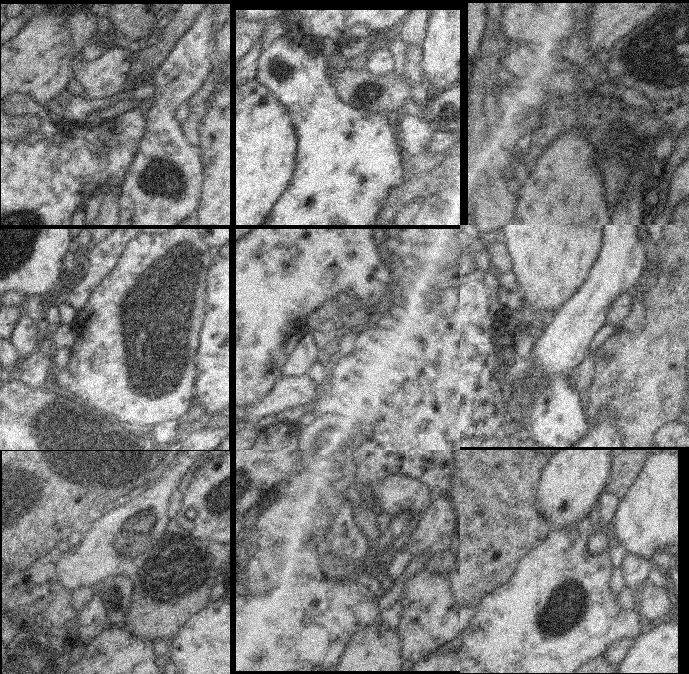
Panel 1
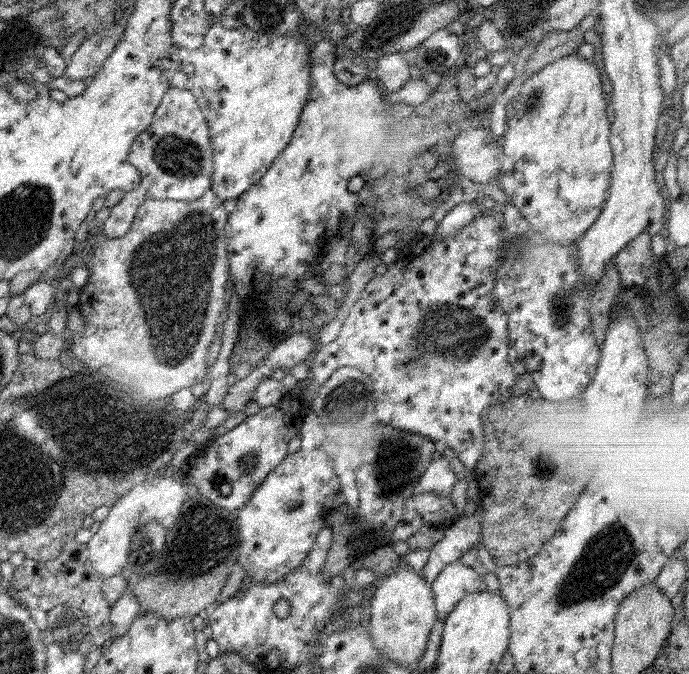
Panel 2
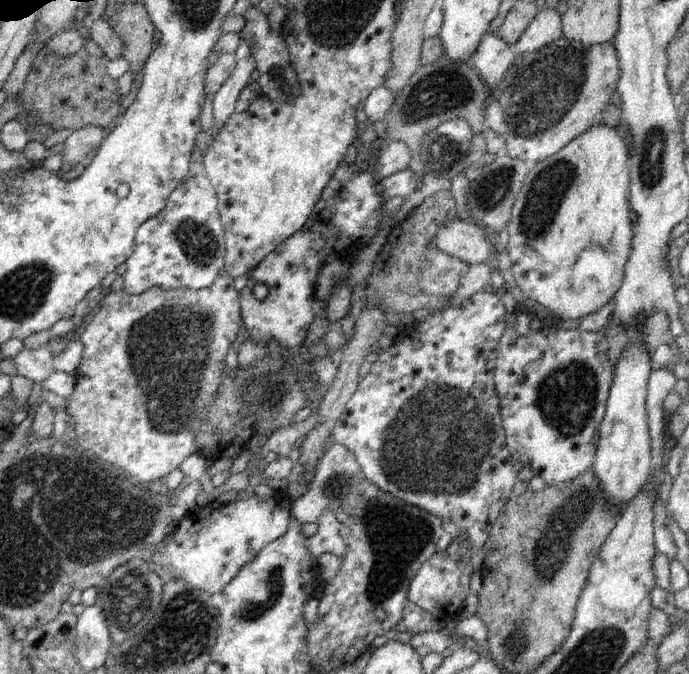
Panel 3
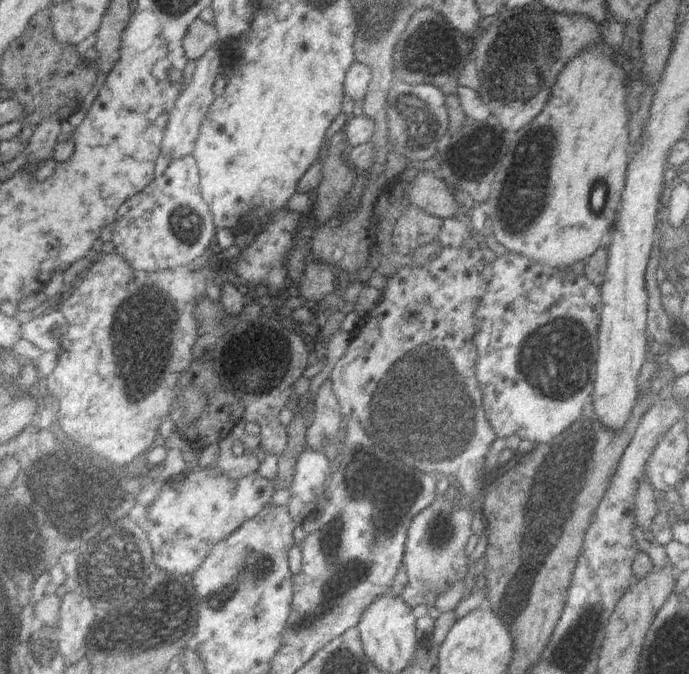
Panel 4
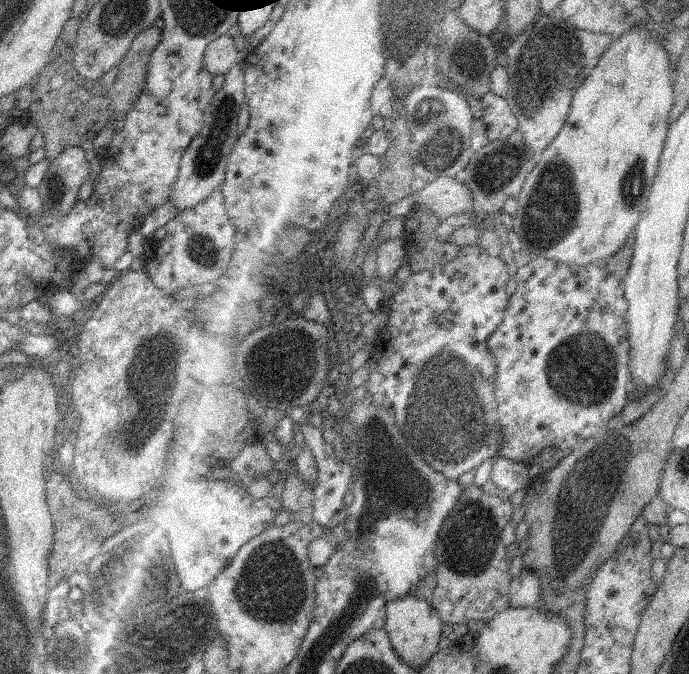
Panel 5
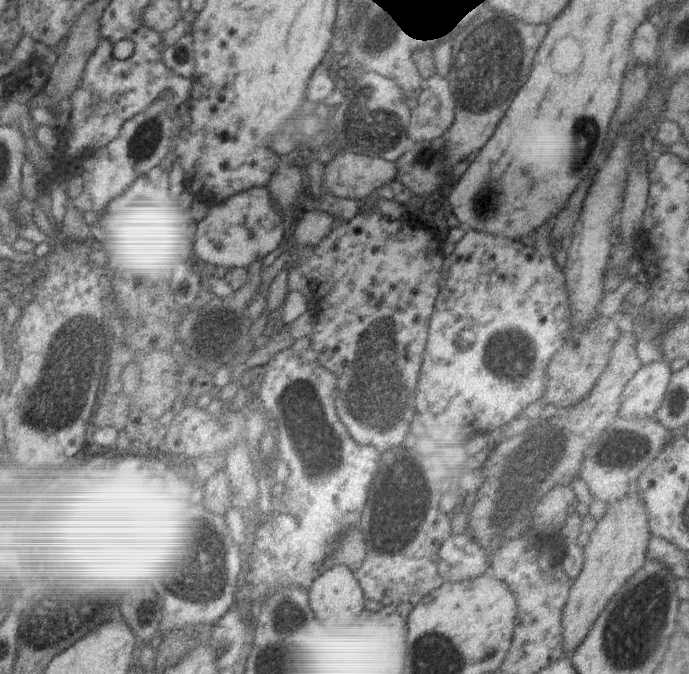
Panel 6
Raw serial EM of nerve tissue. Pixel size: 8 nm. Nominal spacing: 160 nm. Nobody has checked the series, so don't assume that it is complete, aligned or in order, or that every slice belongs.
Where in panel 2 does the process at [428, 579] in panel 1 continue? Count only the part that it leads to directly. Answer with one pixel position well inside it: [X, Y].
[457, 579]

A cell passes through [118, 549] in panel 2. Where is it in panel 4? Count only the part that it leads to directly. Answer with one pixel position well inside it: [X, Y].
[76, 615]

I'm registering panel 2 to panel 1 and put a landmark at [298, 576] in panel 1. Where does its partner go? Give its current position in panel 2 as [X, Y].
[330, 552]

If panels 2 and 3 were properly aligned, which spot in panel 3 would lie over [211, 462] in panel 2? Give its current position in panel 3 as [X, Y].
[209, 539]

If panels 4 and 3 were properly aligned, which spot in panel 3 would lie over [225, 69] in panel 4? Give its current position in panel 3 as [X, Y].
[243, 101]

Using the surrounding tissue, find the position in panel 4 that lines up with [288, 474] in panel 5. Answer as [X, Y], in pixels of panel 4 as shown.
[262, 464]

